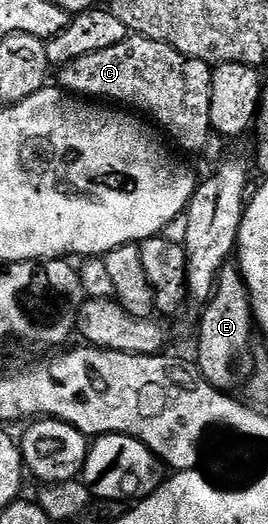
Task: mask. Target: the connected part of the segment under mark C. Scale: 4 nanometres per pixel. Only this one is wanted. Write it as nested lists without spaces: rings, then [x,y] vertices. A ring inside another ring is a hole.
[[[129,34],[118,46],[59,65],[58,84],[71,95],[135,110],[155,121],[165,133],[168,131],[176,139],[177,149],[203,153],[213,135],[210,122],[212,69],[213,65],[184,56],[162,42]]]

